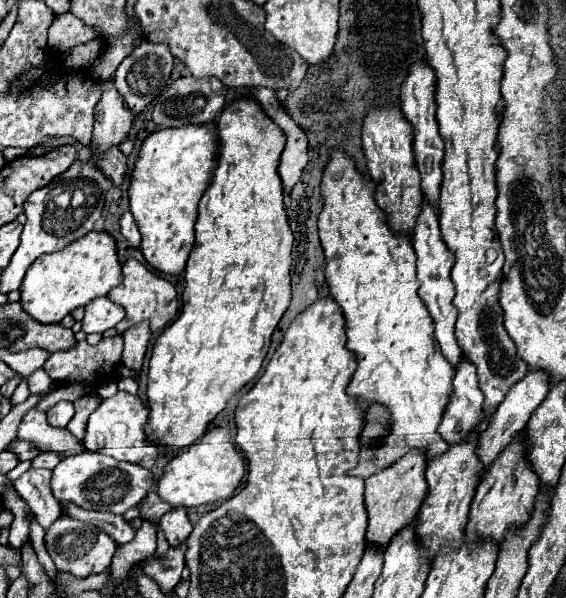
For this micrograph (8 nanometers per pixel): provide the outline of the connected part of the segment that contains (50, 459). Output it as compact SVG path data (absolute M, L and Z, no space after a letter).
M39 453L35 459L31 459L33 469L53 469L61 459L53 453Z

